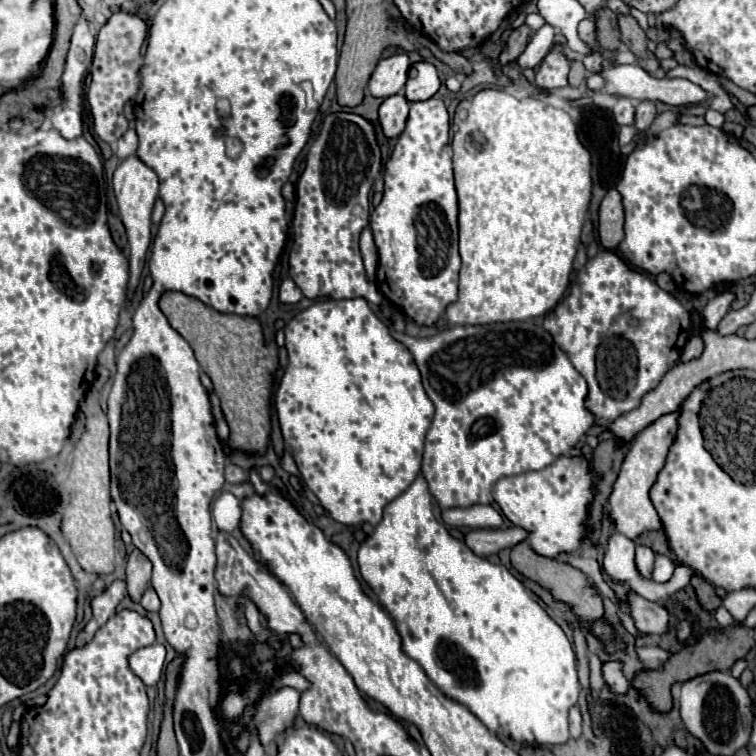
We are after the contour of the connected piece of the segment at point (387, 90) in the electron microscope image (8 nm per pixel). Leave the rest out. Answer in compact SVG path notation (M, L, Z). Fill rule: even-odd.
M405 53L381 59L369 81L371 95L387 99L391 95L401 93L405 87L405 81L407 81L409 67L411 67L411 61Z

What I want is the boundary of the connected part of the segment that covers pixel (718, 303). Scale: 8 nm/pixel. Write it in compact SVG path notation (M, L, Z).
M719 293L717 297L713 297L713 299L705 305L705 309L703 309L703 327L705 327L707 331L715 331L715 329L717 329L719 321L721 321L721 319L725 317L725 313L729 311L729 305L731 305L733 297L735 297L735 295L731 295L731 293Z

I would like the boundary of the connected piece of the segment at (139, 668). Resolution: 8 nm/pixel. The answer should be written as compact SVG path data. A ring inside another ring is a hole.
M153 643L151 647L141 647L139 651L129 655L129 667L131 671L149 687L153 687L163 673L165 665L165 647L159 643Z

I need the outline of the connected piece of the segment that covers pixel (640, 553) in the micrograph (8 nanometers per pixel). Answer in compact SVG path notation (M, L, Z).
M637 545L635 565L637 565L637 571L639 571L645 579L651 579L653 561L655 561L655 553L653 553L649 547L645 547L645 545Z

